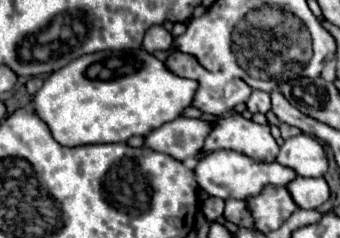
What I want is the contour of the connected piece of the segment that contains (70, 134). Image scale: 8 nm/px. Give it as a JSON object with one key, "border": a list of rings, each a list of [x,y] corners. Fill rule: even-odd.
{"border":[[[144,48],[138,50],[108,50],[80,56],[46,78],[44,86],[34,94],[36,114],[50,126],[52,136],[62,146],[126,142],[132,136],[148,136],[166,122],[176,120],[192,104],[198,90],[196,80],[176,76],[168,66]]]}

